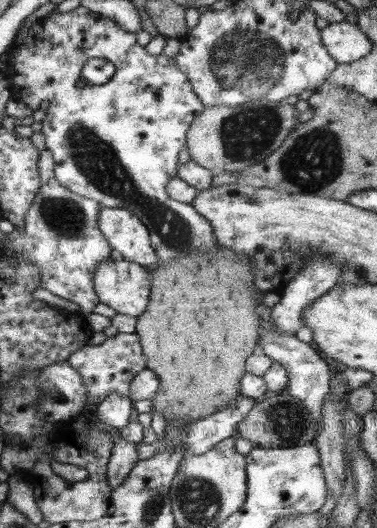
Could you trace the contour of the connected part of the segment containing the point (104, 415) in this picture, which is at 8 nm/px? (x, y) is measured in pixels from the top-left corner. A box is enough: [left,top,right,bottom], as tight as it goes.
[95,393,134,429]

